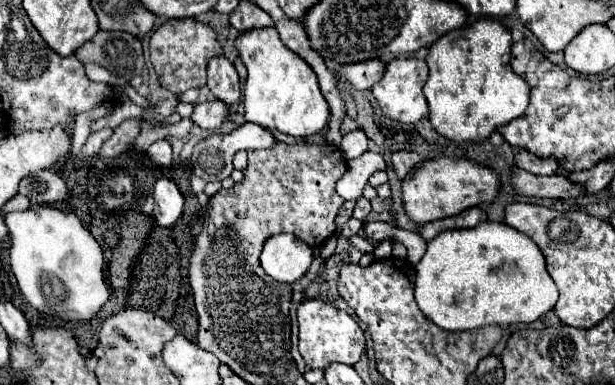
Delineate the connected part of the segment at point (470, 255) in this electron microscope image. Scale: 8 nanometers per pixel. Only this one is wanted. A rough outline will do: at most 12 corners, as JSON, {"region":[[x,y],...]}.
{"region":[[505,223],[451,229],[415,265],[445,331],[533,323],[557,303]]}

